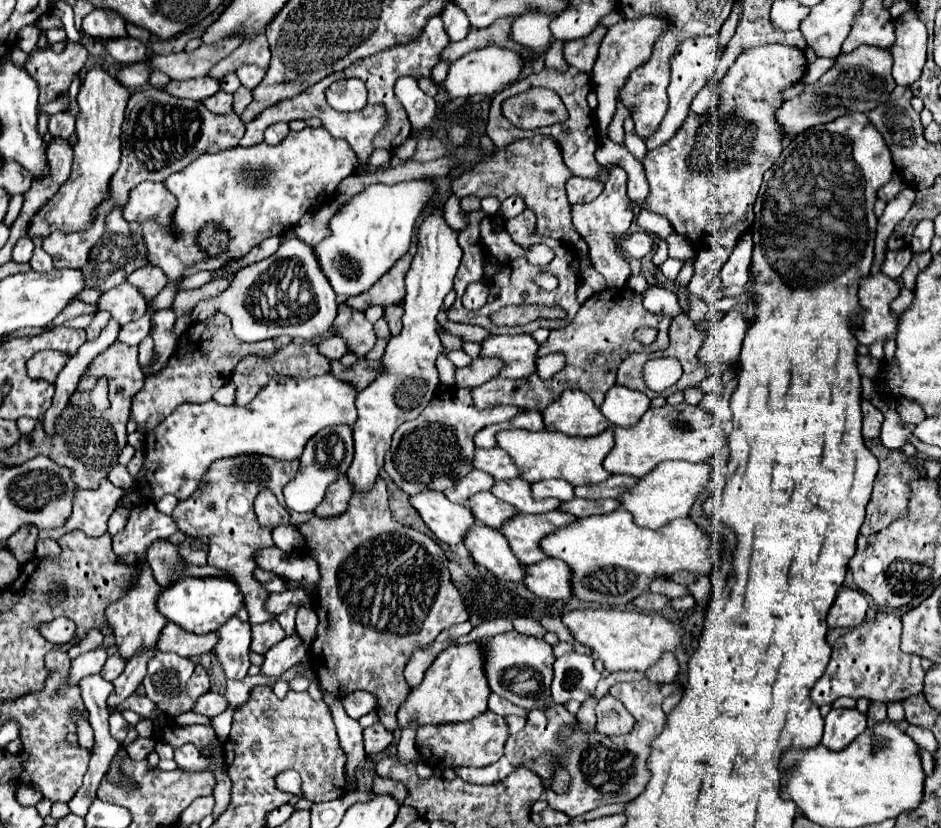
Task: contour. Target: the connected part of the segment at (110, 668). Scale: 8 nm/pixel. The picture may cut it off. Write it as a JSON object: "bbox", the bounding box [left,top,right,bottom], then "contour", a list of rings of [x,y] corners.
{"bbox":[101,654,125,682],"contour":[[[113,654],[113,656],[107,658],[107,662],[105,662],[103,670],[101,670],[101,676],[103,676],[105,680],[113,682],[113,680],[123,672],[123,668],[125,668],[125,660],[123,660],[119,654]]]}

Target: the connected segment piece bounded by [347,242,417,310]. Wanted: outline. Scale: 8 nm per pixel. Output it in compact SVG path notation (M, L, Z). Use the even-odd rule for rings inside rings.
M417 242L411 244L409 252L371 290L363 292L361 296L349 298L347 304L351 308L355 308L355 310L365 310L365 308L375 306L375 304L387 306L387 304L401 302L403 296L405 296L405 284L403 284L403 280L405 280L405 274L407 274L409 266L411 266L411 260L413 260L415 252L417 252Z

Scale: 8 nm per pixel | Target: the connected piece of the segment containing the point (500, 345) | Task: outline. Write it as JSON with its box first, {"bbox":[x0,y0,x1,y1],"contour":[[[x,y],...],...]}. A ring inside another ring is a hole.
{"bbox":[479,334,539,378],"contour":[[[531,334],[489,336],[489,340],[481,342],[479,358],[489,356],[503,360],[503,368],[499,372],[503,378],[525,378],[533,374],[537,348],[539,344],[531,338]]]}

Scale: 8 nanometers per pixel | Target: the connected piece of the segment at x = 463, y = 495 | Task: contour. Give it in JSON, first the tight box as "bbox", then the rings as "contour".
{"bbox":[443,470,493,504],"contour":[[[473,470],[469,472],[469,476],[463,476],[461,480],[457,480],[457,484],[453,488],[447,488],[443,494],[451,500],[451,502],[459,502],[463,504],[463,500],[471,498],[473,494],[481,492],[481,490],[491,490],[493,486],[493,476],[489,476],[487,472],[481,470]]]}

